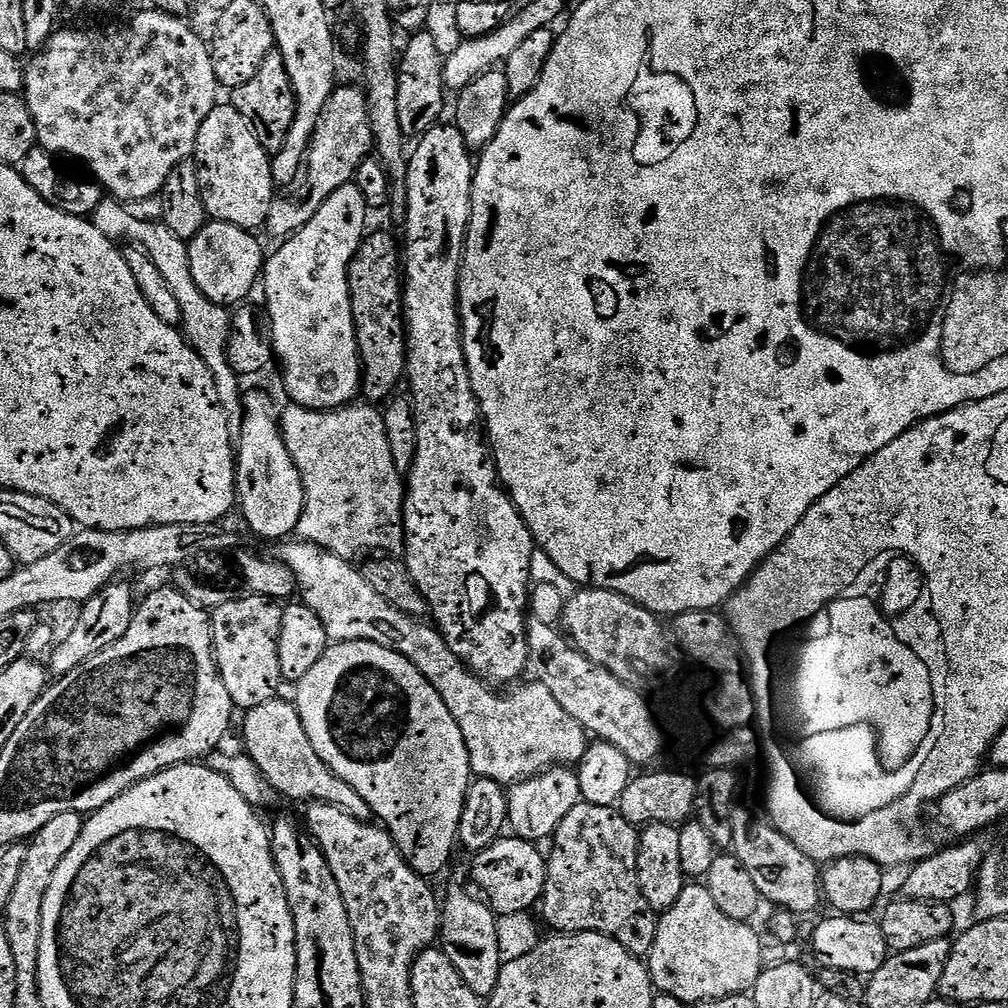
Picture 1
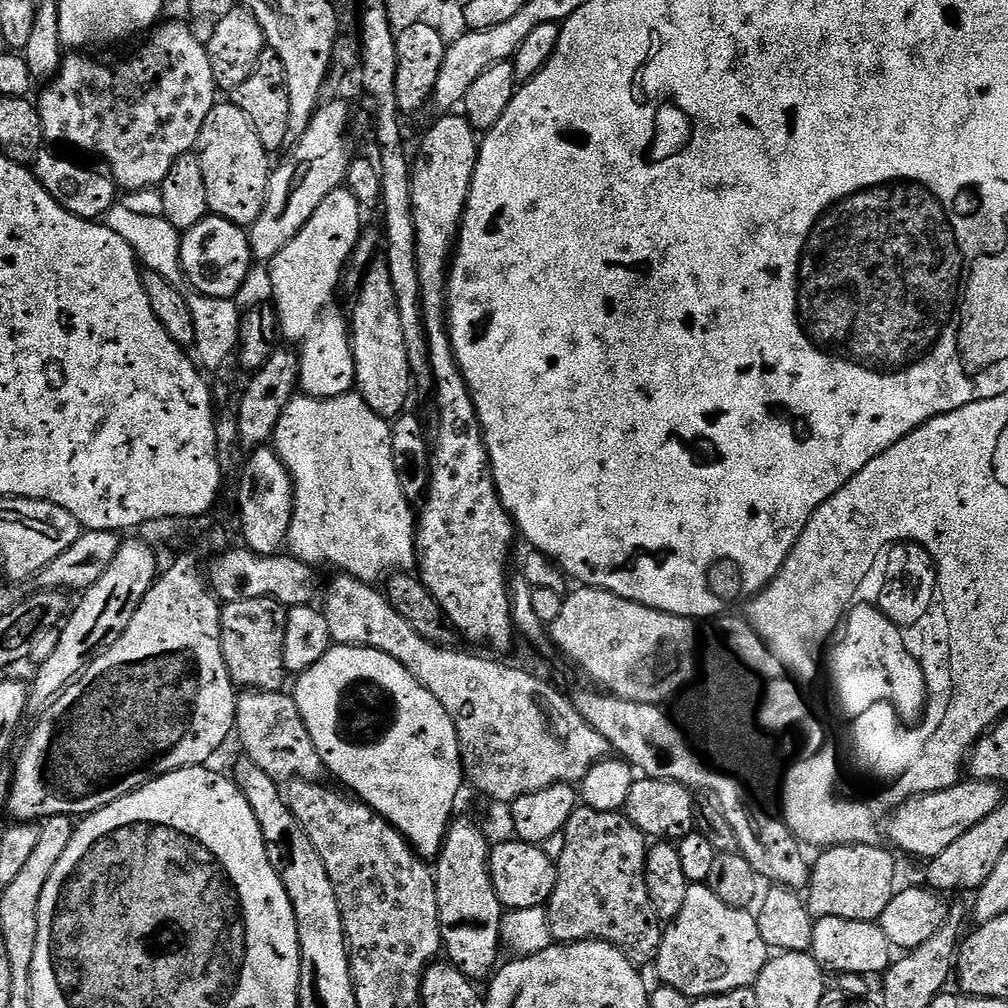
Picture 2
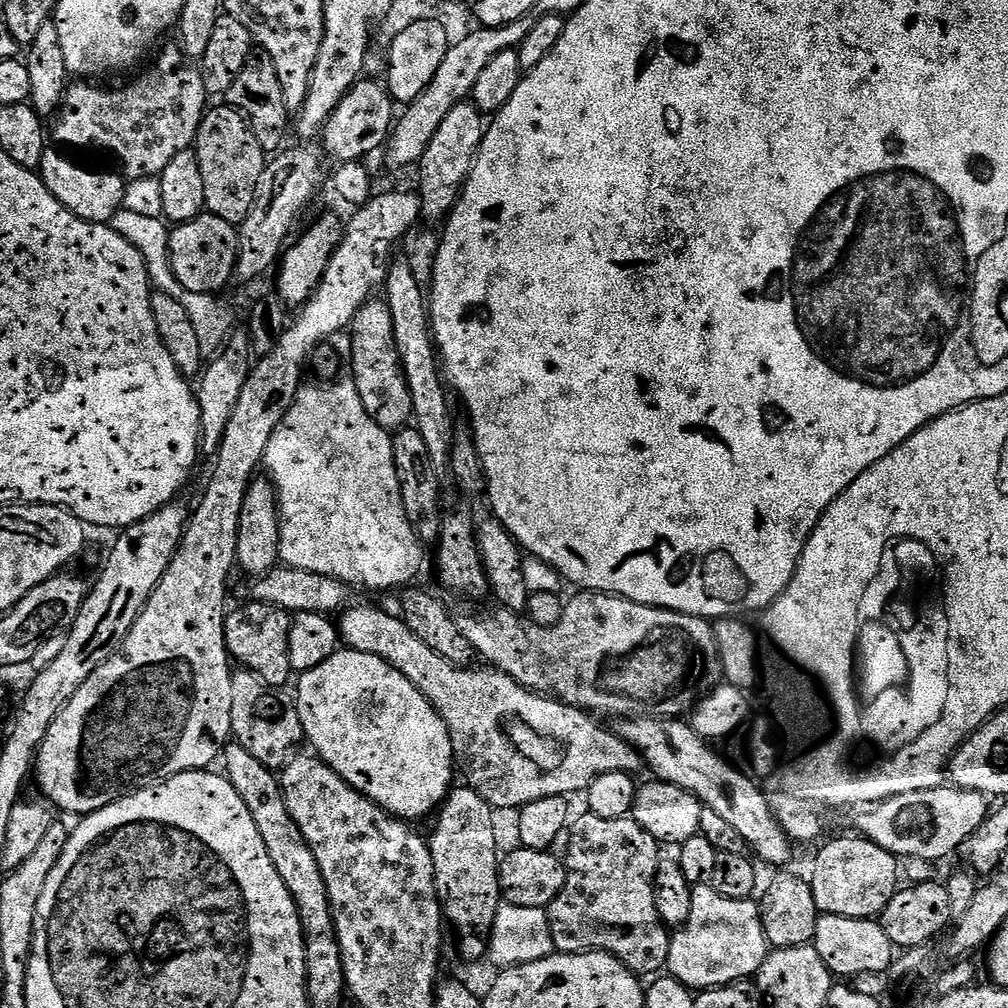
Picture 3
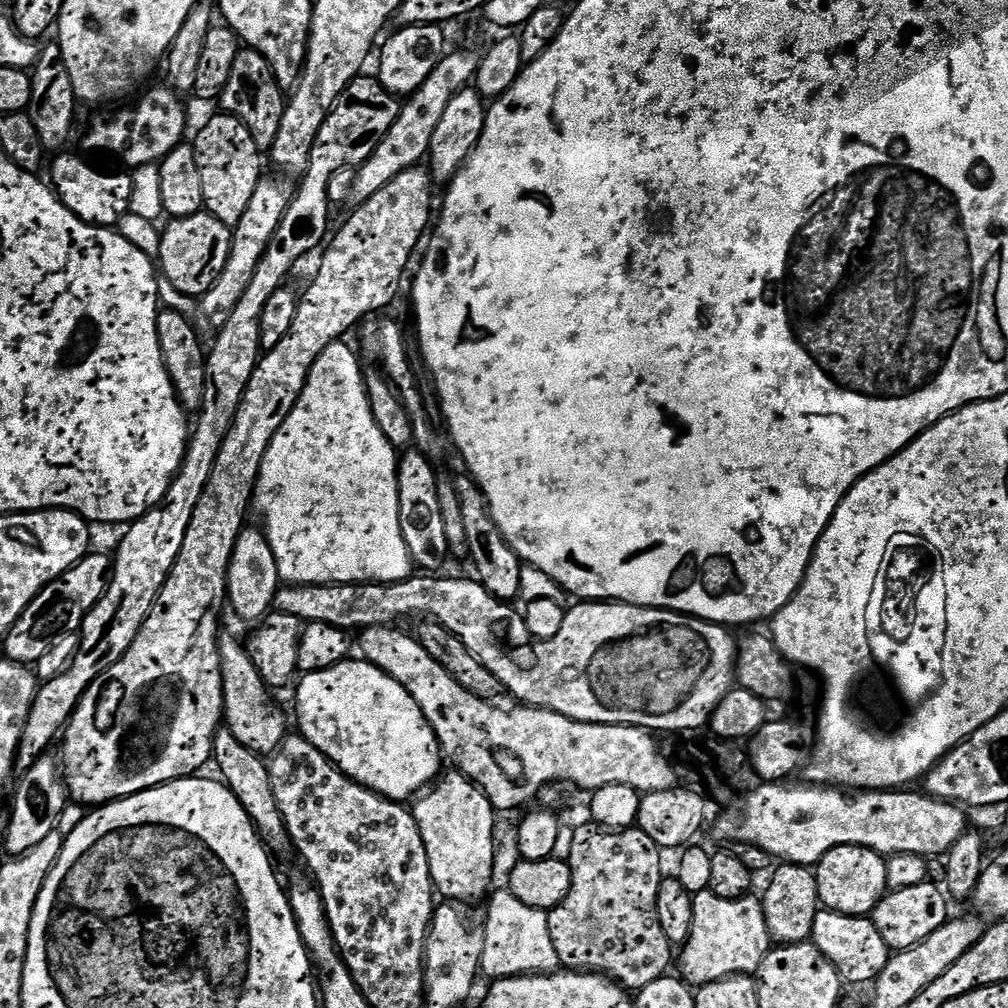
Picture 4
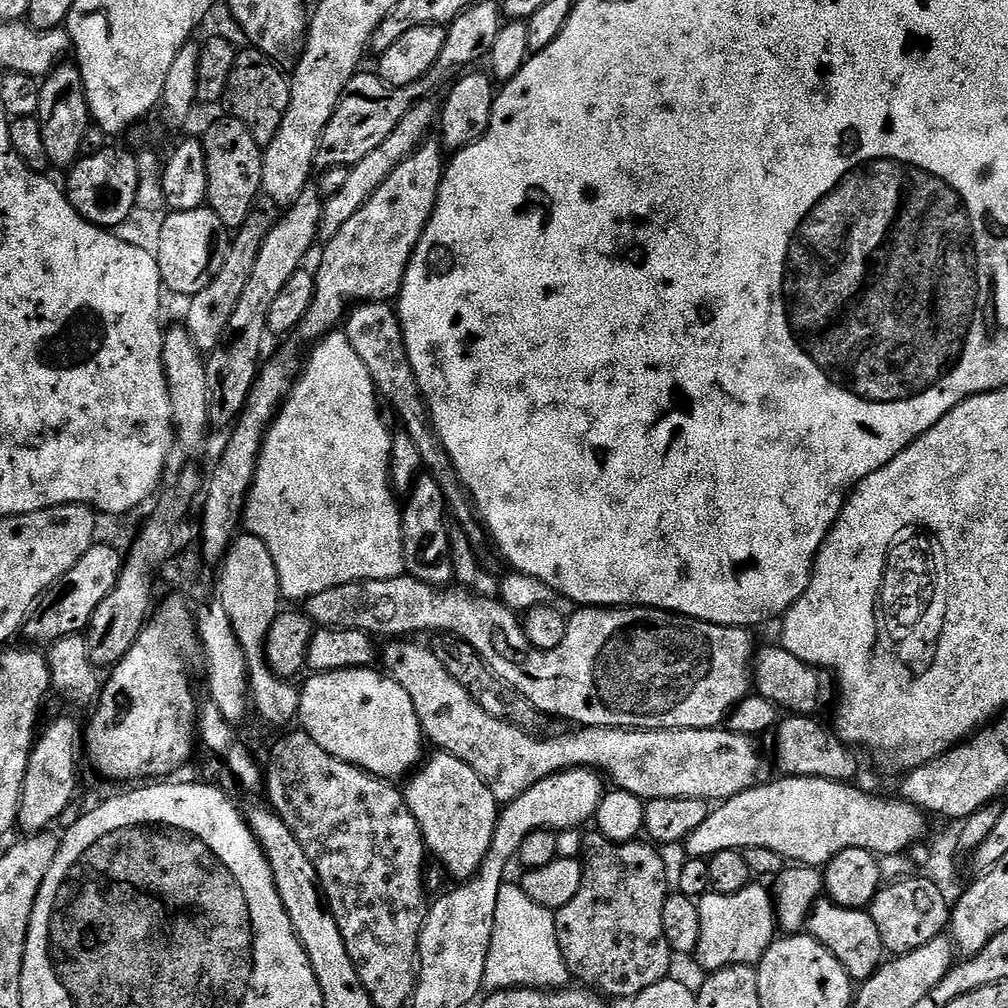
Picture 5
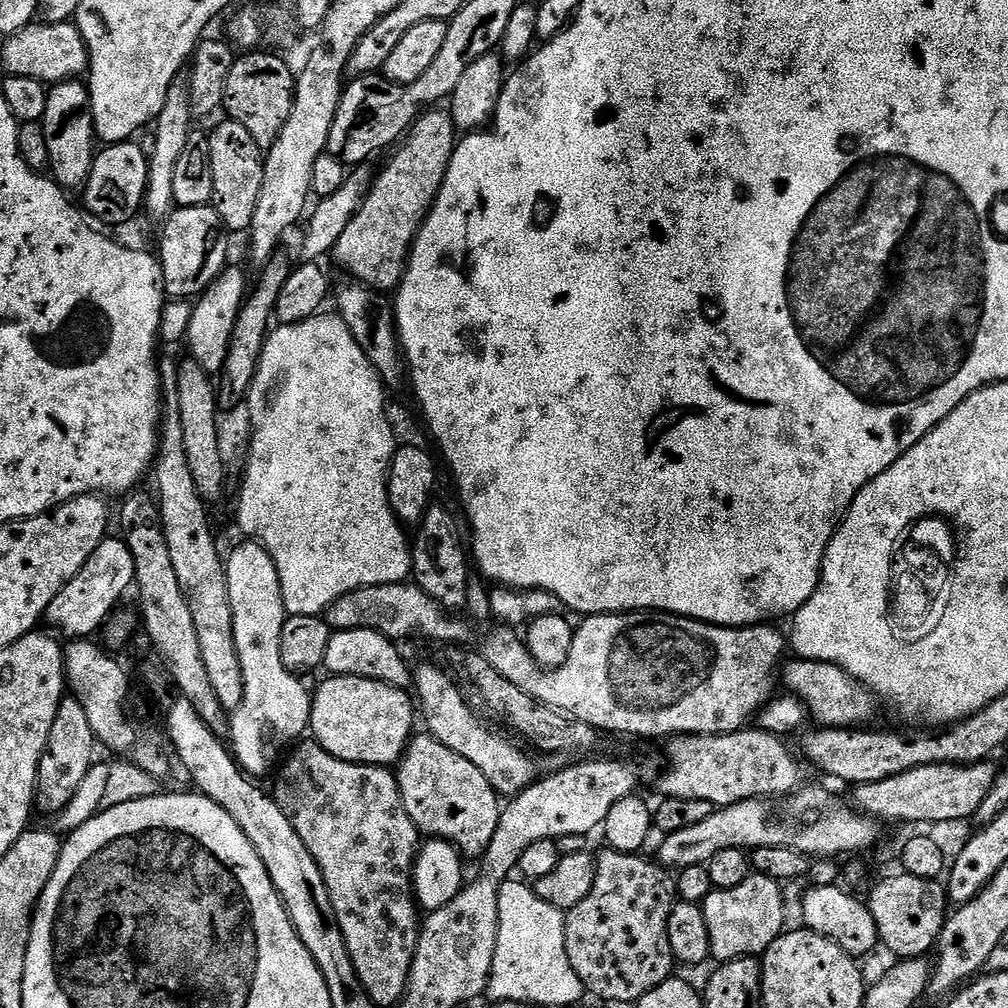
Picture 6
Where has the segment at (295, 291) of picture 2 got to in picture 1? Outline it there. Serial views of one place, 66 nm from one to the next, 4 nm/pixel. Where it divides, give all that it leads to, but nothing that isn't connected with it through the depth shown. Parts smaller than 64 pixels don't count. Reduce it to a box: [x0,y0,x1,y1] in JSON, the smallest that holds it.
[262,182,370,410]

